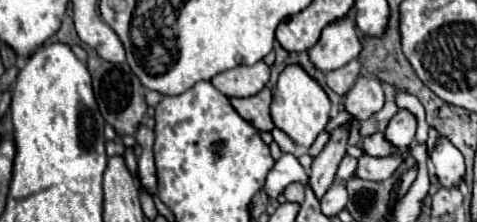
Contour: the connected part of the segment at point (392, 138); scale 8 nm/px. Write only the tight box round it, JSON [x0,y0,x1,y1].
[383,110,417,148]

